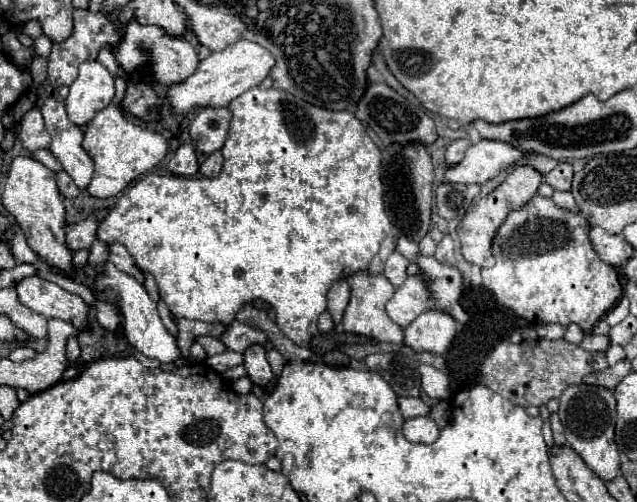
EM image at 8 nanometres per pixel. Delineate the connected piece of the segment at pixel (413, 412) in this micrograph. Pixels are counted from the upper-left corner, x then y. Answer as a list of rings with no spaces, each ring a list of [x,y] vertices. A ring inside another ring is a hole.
[[[398,397],[398,407],[404,419],[430,413],[430,407],[422,399],[414,399],[414,397]]]

